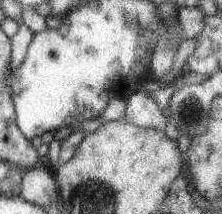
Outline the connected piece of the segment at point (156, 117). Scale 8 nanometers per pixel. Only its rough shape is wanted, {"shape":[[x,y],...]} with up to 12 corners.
{"shape":[[143,90],[127,101],[124,119],[165,129],[168,117]]}

